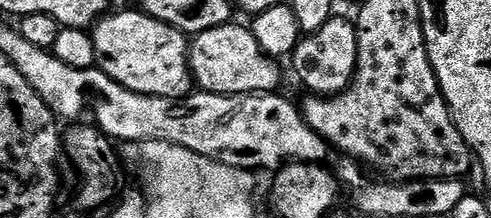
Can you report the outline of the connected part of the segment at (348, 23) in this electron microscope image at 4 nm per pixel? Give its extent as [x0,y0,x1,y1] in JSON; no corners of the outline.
[290,17,358,97]

